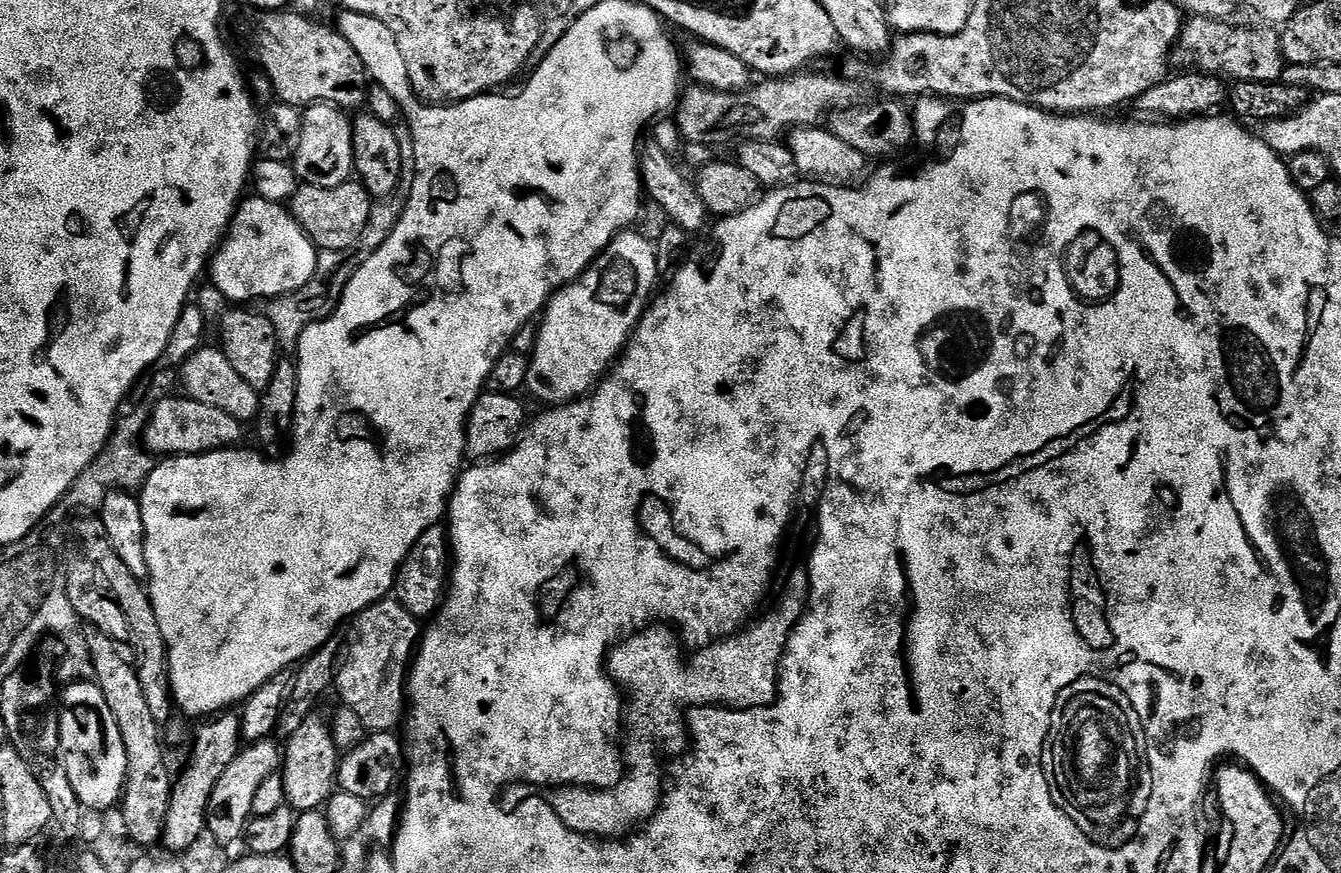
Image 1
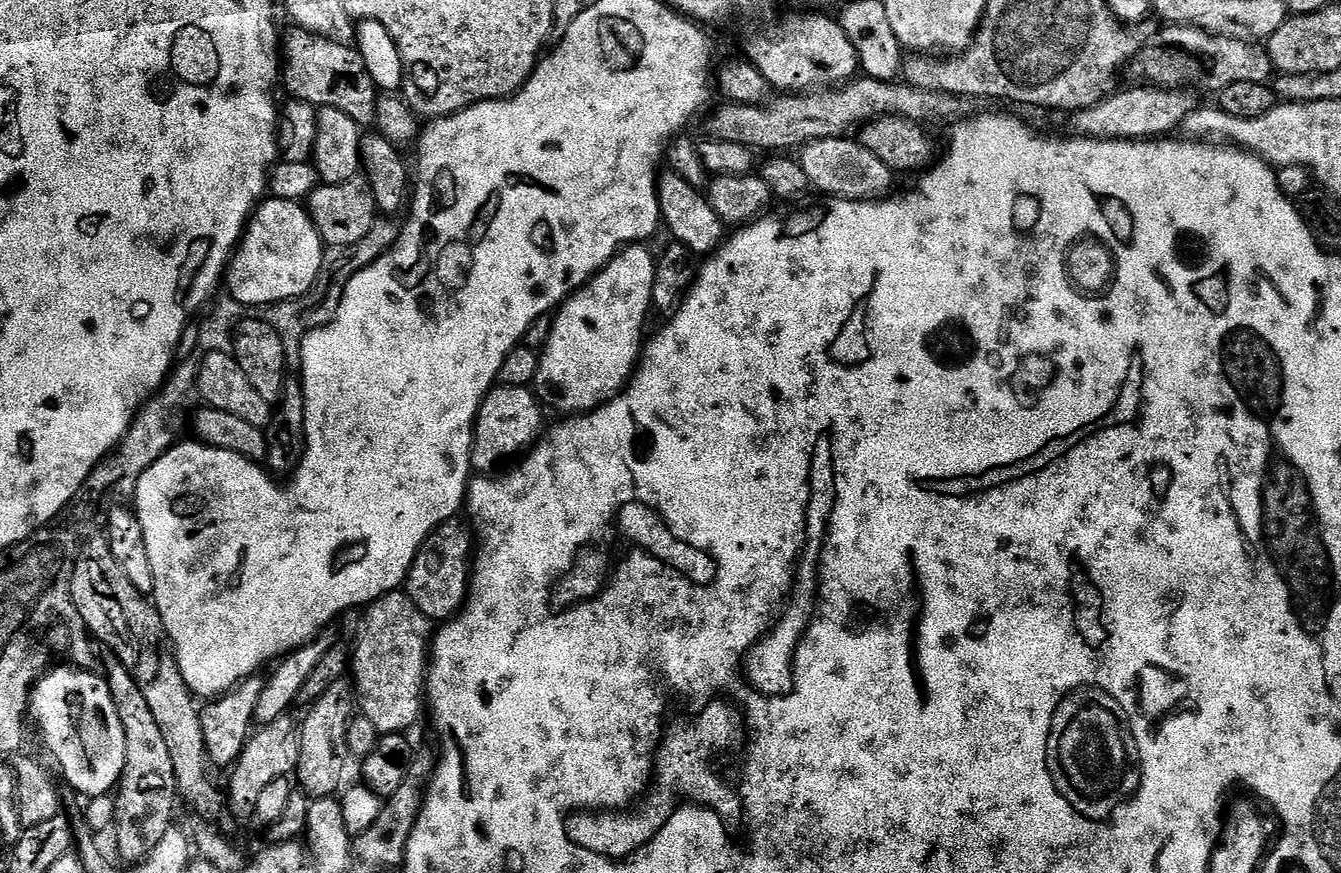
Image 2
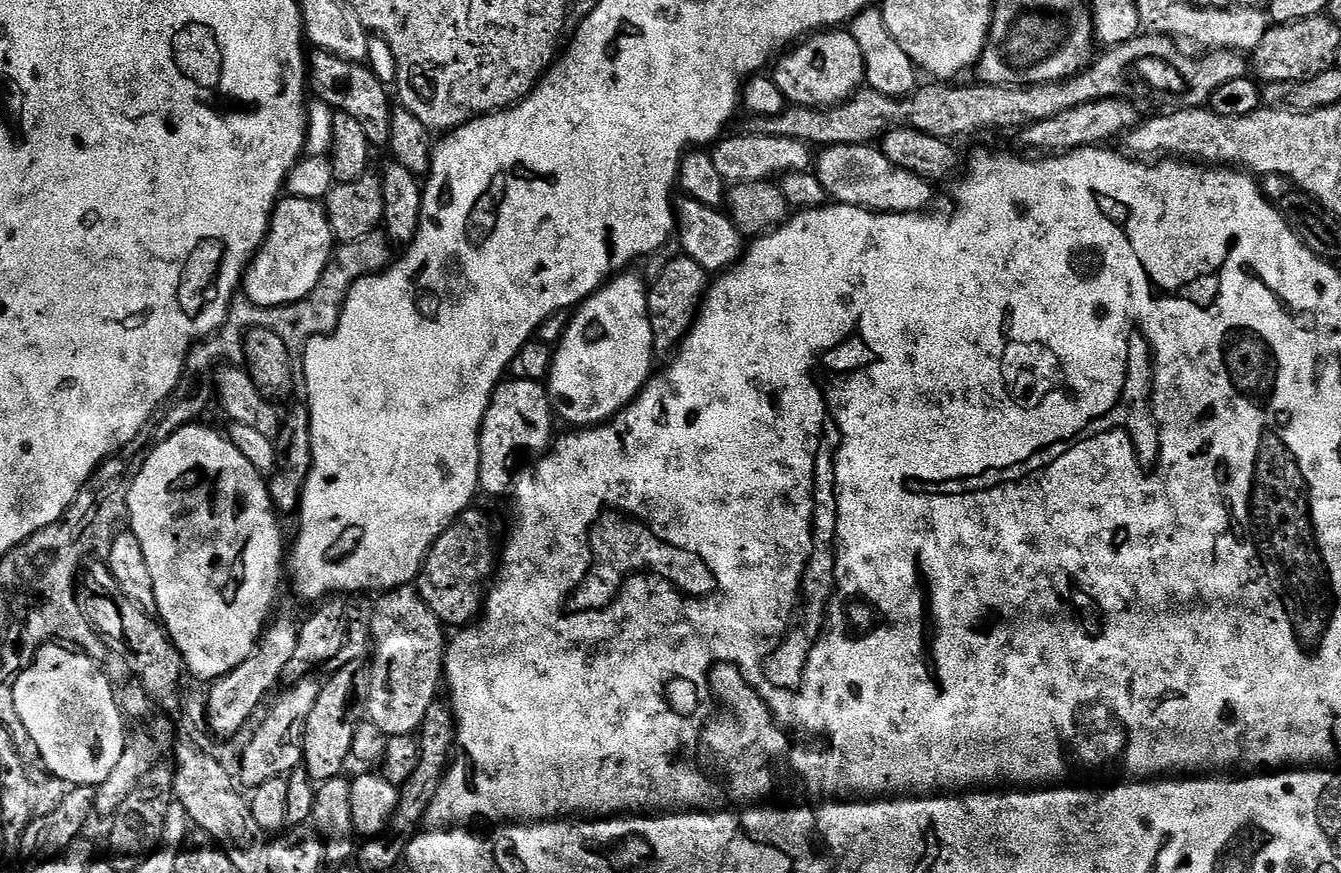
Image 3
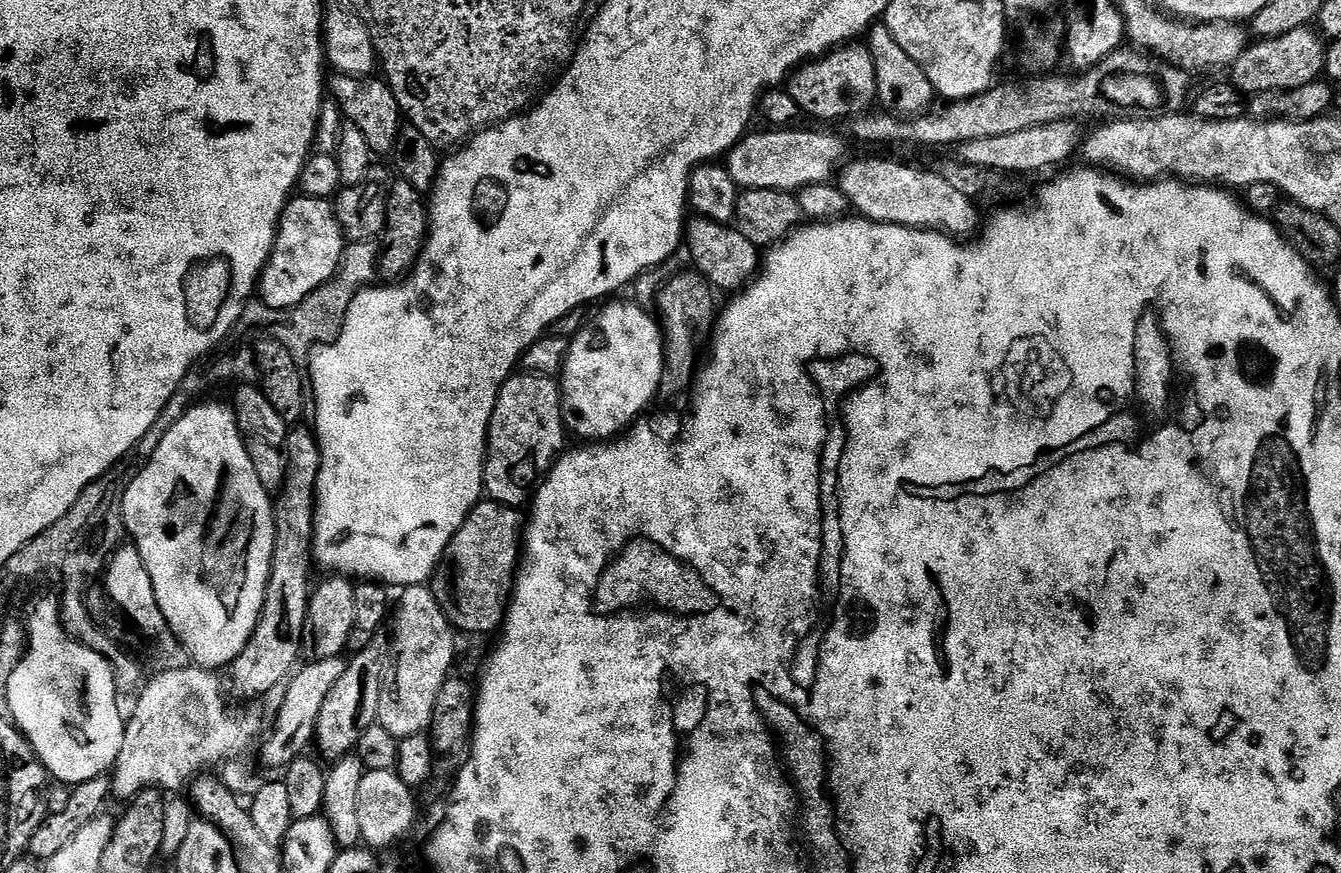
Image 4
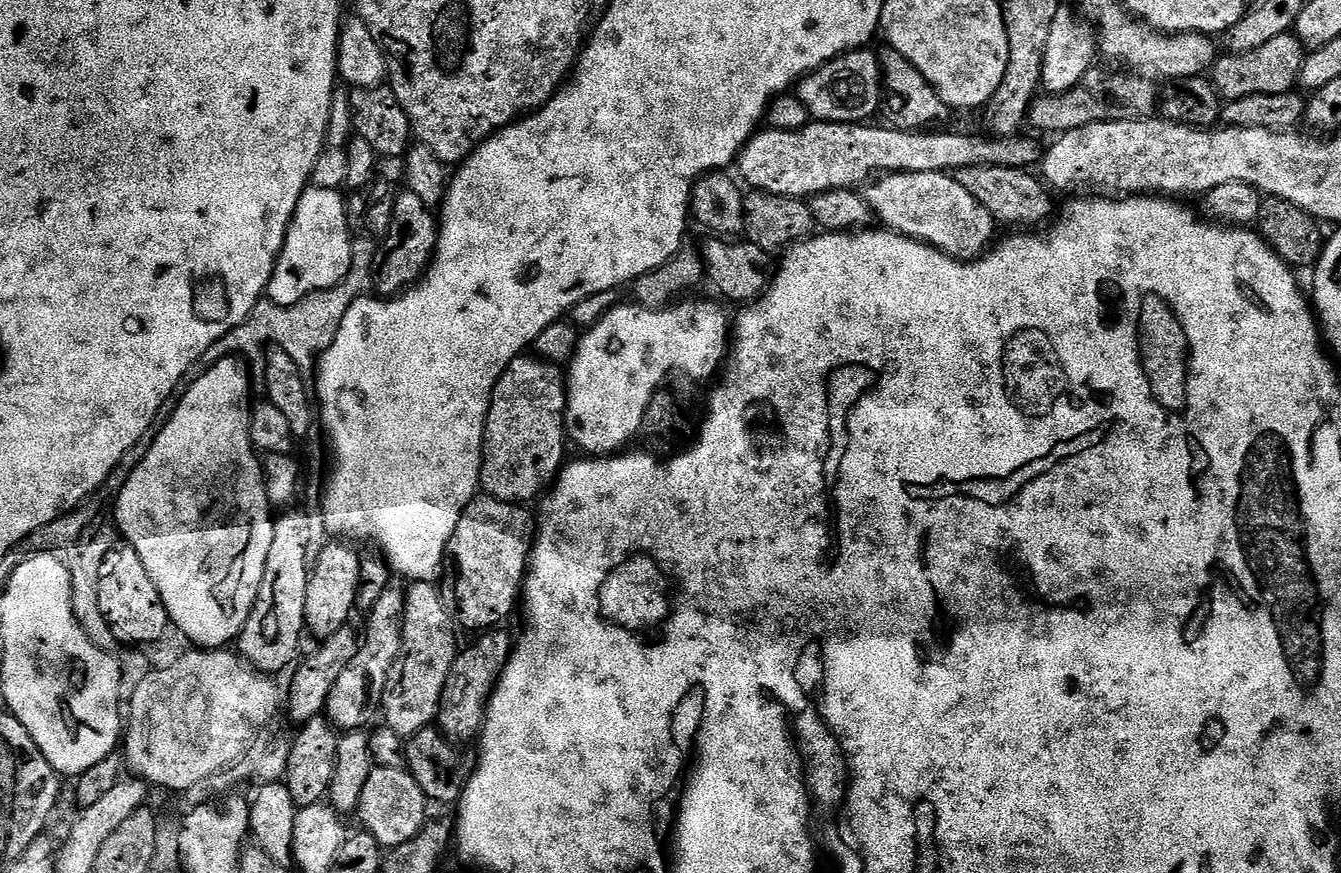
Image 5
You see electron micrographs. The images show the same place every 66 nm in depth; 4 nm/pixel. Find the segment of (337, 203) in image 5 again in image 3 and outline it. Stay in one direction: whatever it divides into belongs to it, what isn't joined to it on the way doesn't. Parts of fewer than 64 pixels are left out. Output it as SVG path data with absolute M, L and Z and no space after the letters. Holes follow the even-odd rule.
M285 195L272 209L272 220L260 249L244 269L242 292L249 305L258 308L283 308L297 304L318 286L326 266L334 256L334 237L325 205Z

